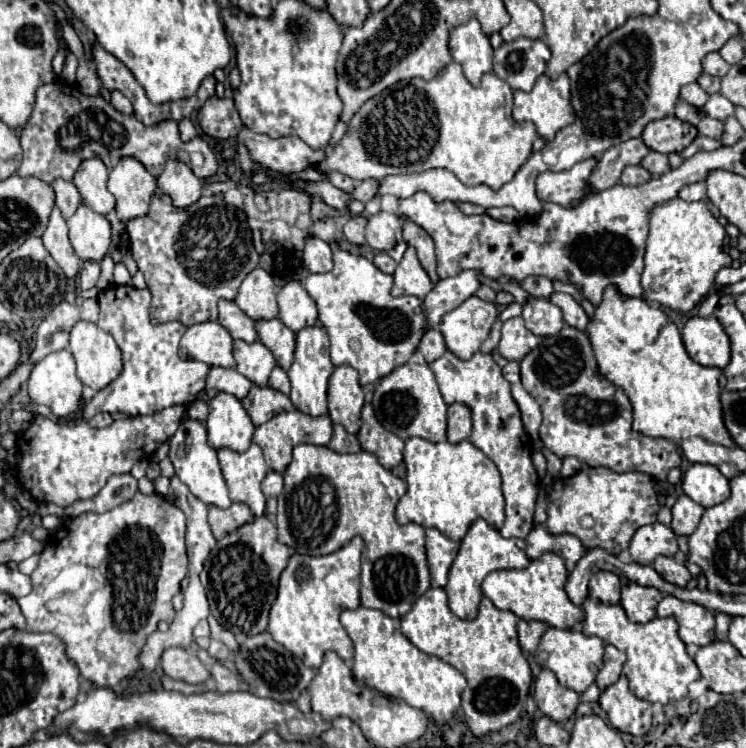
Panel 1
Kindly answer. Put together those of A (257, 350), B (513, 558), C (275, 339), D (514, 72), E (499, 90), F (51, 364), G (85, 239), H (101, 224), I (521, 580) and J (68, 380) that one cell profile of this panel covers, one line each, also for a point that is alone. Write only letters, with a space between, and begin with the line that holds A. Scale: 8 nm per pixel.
A
B
C
D
E
F J
G H
I

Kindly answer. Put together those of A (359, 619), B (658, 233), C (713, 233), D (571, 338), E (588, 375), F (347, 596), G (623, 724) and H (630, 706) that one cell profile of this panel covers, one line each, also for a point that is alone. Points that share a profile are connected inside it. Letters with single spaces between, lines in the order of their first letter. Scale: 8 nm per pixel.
A
B C
D E
F
G H

